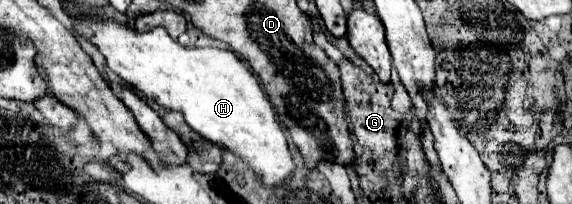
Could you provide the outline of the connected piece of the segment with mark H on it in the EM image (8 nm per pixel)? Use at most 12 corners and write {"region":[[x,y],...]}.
{"region":[[96,22],[124,82],[246,160],[294,172],[258,78],[232,50]]}

